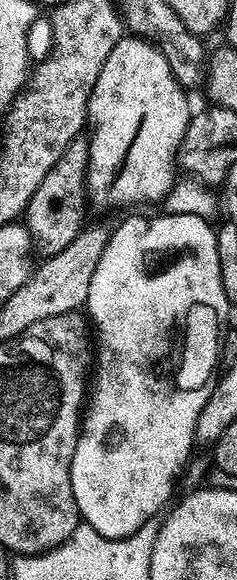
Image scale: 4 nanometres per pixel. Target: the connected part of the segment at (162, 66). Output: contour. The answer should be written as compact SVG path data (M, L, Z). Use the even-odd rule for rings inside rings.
M139 35L121 37L106 58L88 104L88 195L93 206L159 202L171 191L176 153L190 120L188 97L151 40Z

